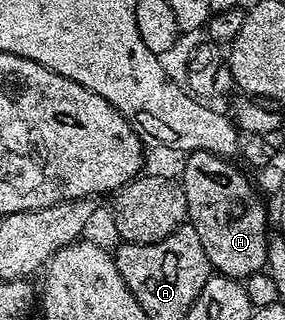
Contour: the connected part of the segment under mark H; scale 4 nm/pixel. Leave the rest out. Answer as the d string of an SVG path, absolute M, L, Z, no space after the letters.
M194 151L188 156L185 168L179 174L179 182L187 197L189 210L188 222L199 233L199 241L203 241L203 249L209 258L210 268L222 275L242 281L254 275L265 267L265 258L269 252L269 215L265 212L262 192L255 186L254 180L249 179L228 158L213 155L209 151Z

